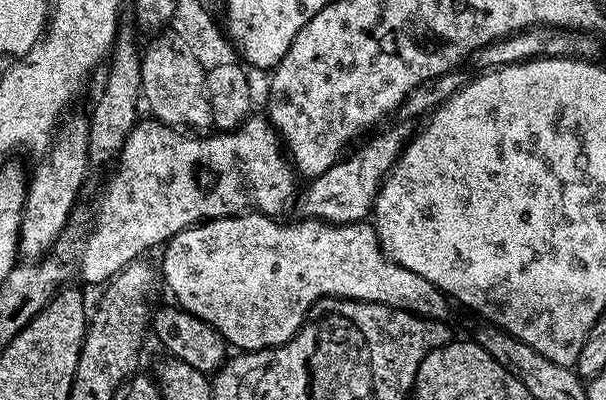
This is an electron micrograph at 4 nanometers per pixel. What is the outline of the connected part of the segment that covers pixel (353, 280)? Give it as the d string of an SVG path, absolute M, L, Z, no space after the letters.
M261 213L207 219L176 233L161 252L160 275L174 294L173 302L216 328L231 348L239 352L259 351L287 343L302 327L310 306L324 298L379 303L421 315L424 319L449 320L447 296L432 285L432 281L424 281L420 273L412 273L412 269L393 263L382 252L378 234L369 222L323 223L320 219L304 218L299 218L298 223L278 222L282 221Z

